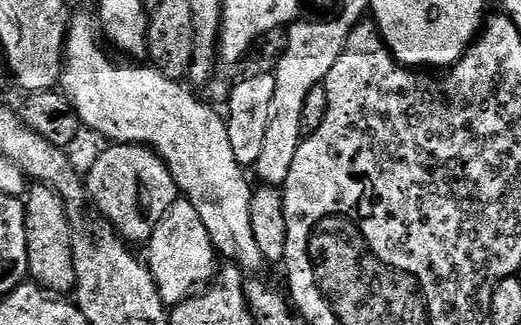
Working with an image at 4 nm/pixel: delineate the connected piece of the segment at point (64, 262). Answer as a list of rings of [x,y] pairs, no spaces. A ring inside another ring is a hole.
[[[34,183],[24,194],[24,227],[26,228],[26,267],[31,282],[50,289],[54,294],[73,294],[76,283],[72,255],[72,222],[62,197],[46,185]]]

